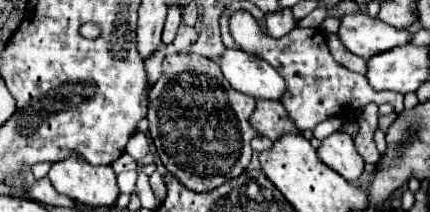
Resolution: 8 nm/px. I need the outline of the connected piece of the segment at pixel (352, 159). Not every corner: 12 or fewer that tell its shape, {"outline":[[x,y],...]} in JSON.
{"outline":[[349,133],[321,141],[319,159],[345,181],[363,173],[363,159]]}

